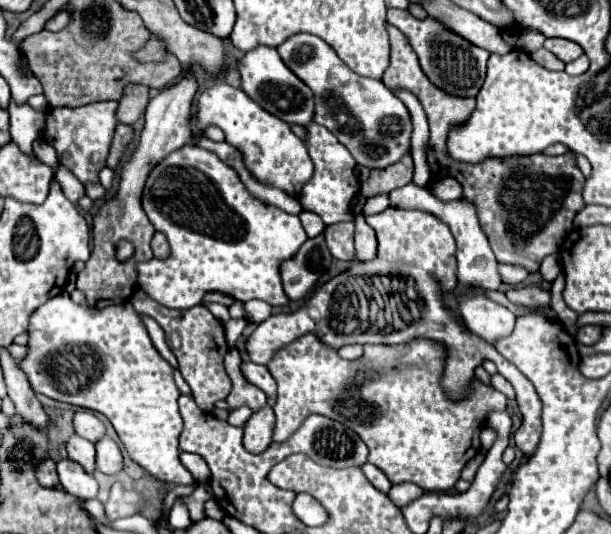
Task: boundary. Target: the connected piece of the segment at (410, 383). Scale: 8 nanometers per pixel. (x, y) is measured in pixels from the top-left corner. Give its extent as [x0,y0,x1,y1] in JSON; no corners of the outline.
[267,332,507,492]

